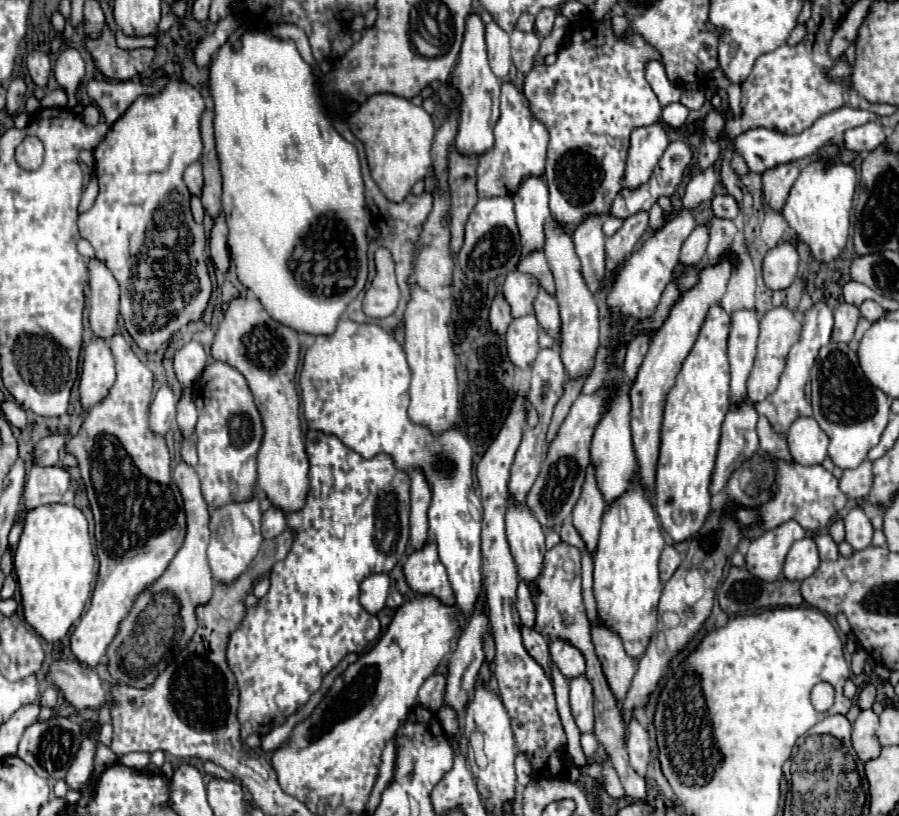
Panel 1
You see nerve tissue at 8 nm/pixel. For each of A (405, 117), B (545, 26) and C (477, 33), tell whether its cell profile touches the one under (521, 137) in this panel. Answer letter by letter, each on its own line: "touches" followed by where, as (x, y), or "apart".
A: apart
B: apart
C: touches (496, 121)

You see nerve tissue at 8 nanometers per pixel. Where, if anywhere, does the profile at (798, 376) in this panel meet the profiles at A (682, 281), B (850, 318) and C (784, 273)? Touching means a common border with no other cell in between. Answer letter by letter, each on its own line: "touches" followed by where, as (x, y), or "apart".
A: apart
B: touches (832, 325)
C: apart

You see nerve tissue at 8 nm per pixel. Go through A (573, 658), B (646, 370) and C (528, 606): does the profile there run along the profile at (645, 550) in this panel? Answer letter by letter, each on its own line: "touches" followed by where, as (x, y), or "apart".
A: apart
B: touches (644, 489)
C: apart

